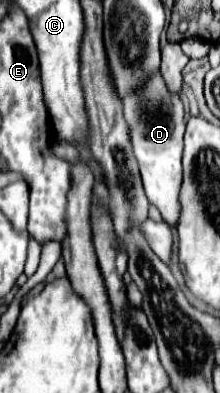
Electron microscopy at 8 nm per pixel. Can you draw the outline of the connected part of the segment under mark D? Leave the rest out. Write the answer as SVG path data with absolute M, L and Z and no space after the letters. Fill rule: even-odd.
M155 73L149 79L149 83L139 91L139 95L123 99L123 109L131 129L133 153L139 161L147 199L151 205L155 205L161 211L165 223L169 223L171 227L177 227L177 217L181 215L179 189L183 181L183 171L181 171L183 133L185 133L183 103L177 95L171 95L167 91L161 73Z

